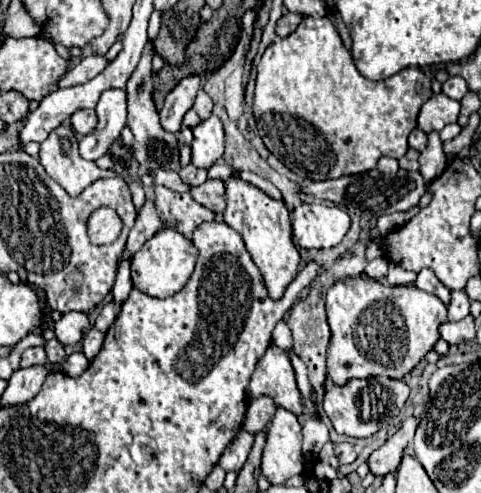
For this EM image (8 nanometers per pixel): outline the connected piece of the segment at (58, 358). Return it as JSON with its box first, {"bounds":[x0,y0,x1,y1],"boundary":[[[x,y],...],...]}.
{"bounds":[44,338,66,364],"boundary":[[[52,338],[50,342],[46,342],[44,350],[46,350],[46,354],[48,354],[48,362],[52,362],[52,364],[60,364],[60,362],[64,362],[64,358],[66,358],[64,346],[62,346],[56,338]]]}

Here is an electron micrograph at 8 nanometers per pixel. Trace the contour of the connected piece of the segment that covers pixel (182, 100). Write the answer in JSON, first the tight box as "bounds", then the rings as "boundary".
{"bounds":[160,76,200,132],"boundary":[[[188,76],[166,96],[164,106],[160,110],[160,124],[166,132],[180,132],[182,118],[192,108],[198,88],[200,88],[200,78]]]}

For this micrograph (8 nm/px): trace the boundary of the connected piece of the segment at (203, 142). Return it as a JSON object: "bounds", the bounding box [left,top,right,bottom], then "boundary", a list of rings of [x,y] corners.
{"bounds":[192,116,224,168],"boundary":[[[218,116],[202,120],[192,128],[192,164],[196,168],[210,168],[224,154],[224,128]]]}

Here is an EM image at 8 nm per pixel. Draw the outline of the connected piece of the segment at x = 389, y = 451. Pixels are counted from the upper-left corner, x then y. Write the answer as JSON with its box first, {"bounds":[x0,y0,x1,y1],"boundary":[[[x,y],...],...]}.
{"bounds":[368,416,418,476],"boundary":[[[414,416],[406,418],[402,428],[392,438],[388,438],[384,446],[380,446],[370,454],[368,458],[370,472],[376,476],[386,476],[388,472],[396,472],[404,456],[404,448],[408,446],[408,442],[412,442],[416,428],[418,428],[418,420]]]}

